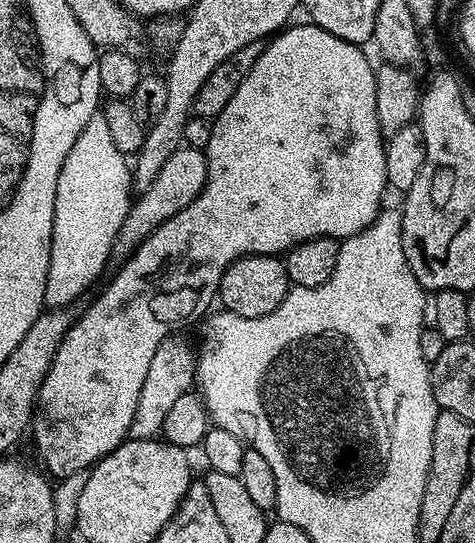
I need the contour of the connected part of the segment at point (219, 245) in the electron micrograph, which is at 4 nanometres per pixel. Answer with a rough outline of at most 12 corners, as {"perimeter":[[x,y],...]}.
{"perimeter":[[314,23],[213,117],[200,194],[75,319],[32,436],[129,437],[157,348],[245,256],[356,236],[375,65]]}

